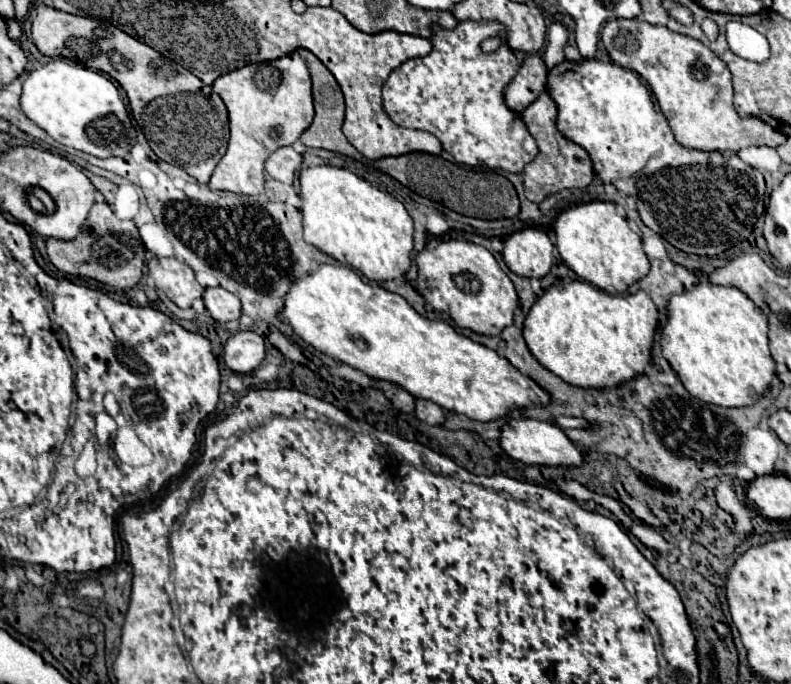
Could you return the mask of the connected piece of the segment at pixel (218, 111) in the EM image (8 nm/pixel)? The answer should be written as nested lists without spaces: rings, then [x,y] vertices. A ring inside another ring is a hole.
[[[41,4],[37,6],[31,34],[41,54],[79,58],[83,66],[115,78],[127,92],[133,118],[147,136],[151,150],[167,164],[183,168],[201,184],[209,182],[229,140],[229,114],[211,86],[205,86],[181,64],[163,58],[151,46],[103,20],[73,16]]]

